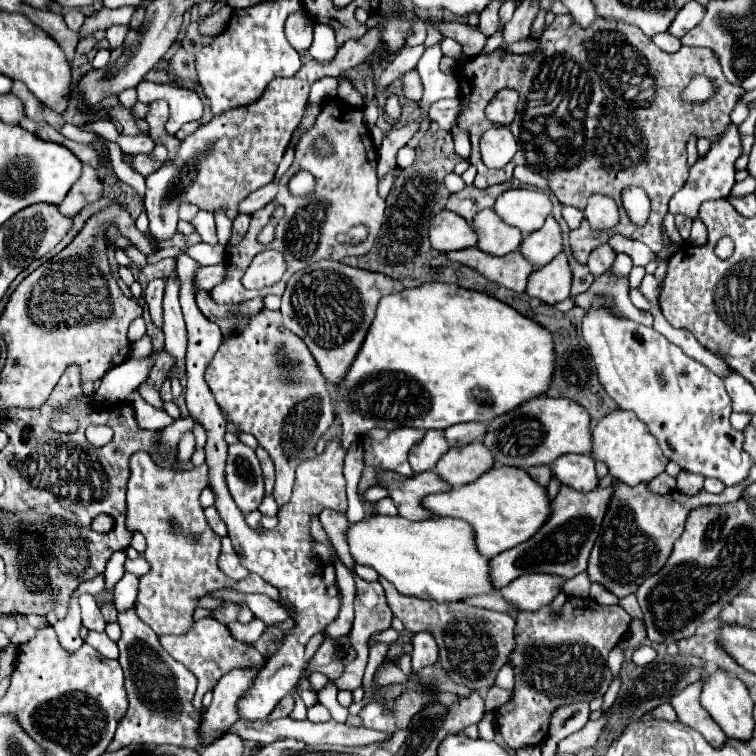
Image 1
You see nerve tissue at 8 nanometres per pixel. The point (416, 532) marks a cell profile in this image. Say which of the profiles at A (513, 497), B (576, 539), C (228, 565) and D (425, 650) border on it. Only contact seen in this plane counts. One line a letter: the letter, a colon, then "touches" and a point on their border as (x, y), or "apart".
A: touches (472, 531)
B: touches (489, 576)
C: apart
D: apart

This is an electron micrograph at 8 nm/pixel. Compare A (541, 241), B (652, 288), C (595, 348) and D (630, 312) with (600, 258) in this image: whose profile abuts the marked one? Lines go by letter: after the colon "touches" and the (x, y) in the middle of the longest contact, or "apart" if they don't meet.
A: apart
B: apart
C: apart
D: touches (600, 275)

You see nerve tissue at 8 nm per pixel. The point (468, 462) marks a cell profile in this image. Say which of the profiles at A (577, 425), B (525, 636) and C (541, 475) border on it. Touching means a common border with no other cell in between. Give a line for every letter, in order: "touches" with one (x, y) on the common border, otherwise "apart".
A: touches (489, 450)
B: apart
C: apart

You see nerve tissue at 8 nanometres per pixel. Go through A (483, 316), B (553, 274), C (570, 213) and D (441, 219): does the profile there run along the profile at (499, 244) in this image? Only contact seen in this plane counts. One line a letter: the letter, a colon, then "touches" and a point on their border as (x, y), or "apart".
A: apart
B: apart
C: apart
D: touches (475, 232)

